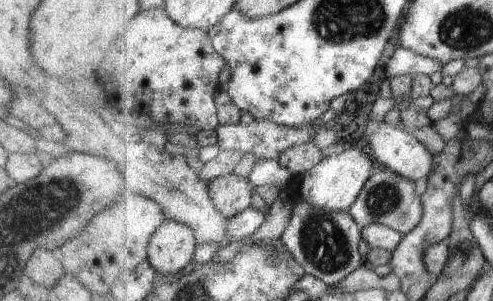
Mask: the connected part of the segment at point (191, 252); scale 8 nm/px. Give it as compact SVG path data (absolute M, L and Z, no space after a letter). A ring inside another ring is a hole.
M167 220L155 231L148 246L148 261L159 276L177 274L194 260L196 248L195 231L179 221Z

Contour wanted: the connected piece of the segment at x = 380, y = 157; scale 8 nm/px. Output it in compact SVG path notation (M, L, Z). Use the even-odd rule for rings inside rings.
M387 121L382 122L378 128L374 128L371 124L368 134L369 148L373 151L379 164L425 186L426 181L434 170L435 161L428 148L415 135L407 130L403 130L401 126L391 125Z

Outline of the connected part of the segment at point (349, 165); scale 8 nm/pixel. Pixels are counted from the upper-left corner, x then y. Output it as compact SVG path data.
M345 145L344 151L338 151L325 157L317 166L300 175L299 195L303 201L311 206L333 212L348 211L362 193L367 180L371 178L373 162L361 149L352 145Z

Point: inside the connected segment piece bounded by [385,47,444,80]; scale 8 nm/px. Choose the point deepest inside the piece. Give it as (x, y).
(404, 61)

